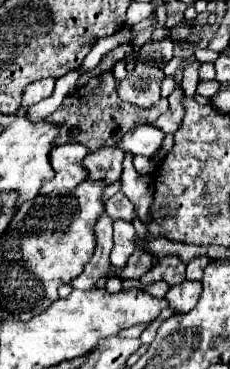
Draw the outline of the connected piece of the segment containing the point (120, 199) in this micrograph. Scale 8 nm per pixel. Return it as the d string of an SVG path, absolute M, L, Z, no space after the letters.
M118 192L106 200L106 214L112 218L112 222L116 222L116 220L132 222L134 220L134 204L122 192Z

